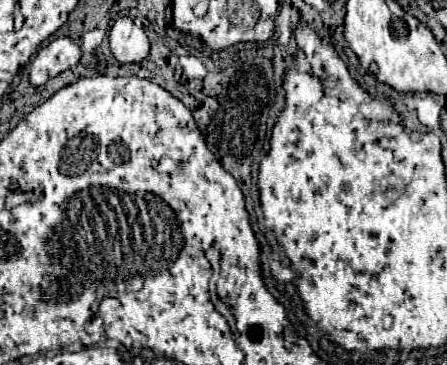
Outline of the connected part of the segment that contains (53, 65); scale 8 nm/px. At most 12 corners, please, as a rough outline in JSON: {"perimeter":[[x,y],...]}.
{"perimeter":[[69,36],[51,40],[31,62],[29,82],[79,64],[83,52]]}

